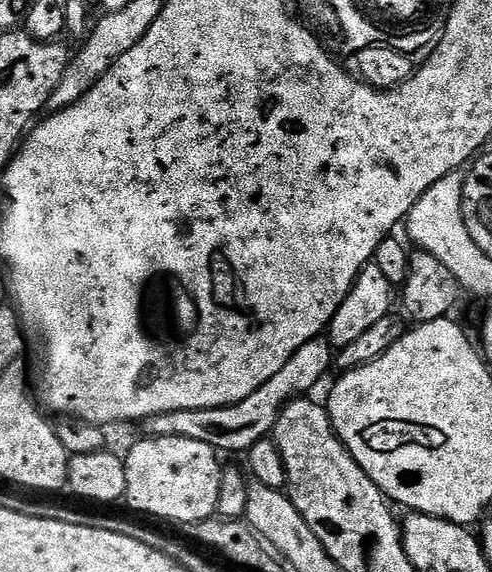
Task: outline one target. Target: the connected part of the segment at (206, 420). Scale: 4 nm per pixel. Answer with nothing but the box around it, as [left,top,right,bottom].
[142,337,333,453]

